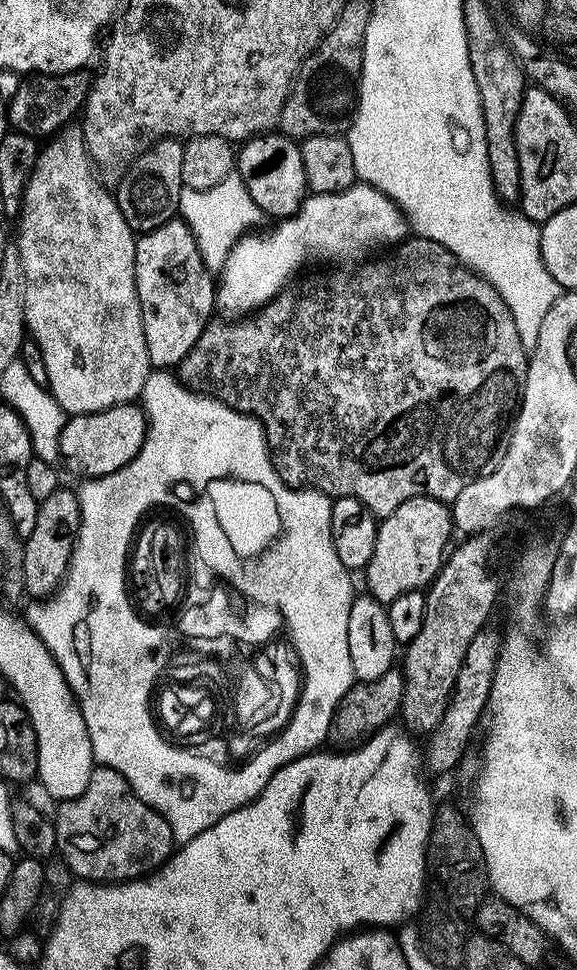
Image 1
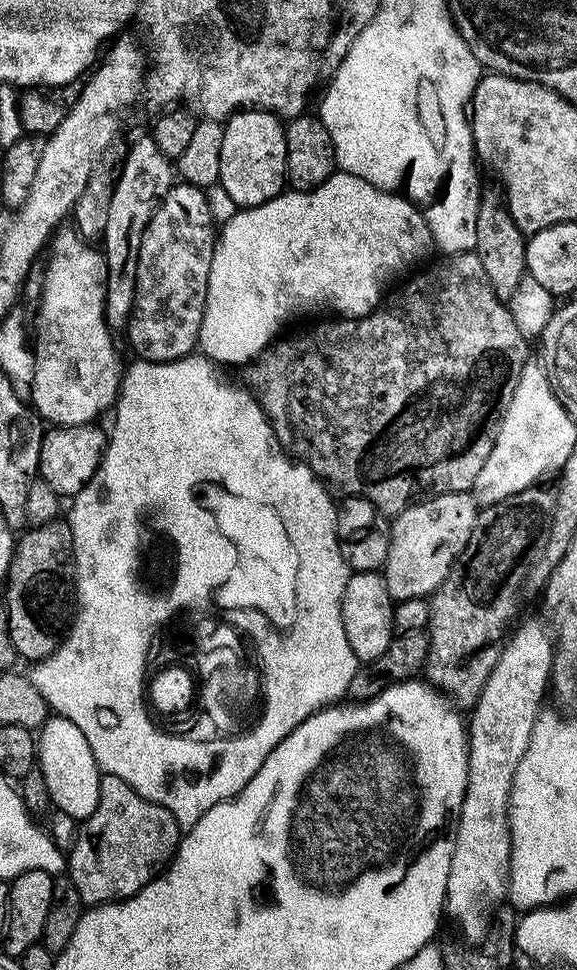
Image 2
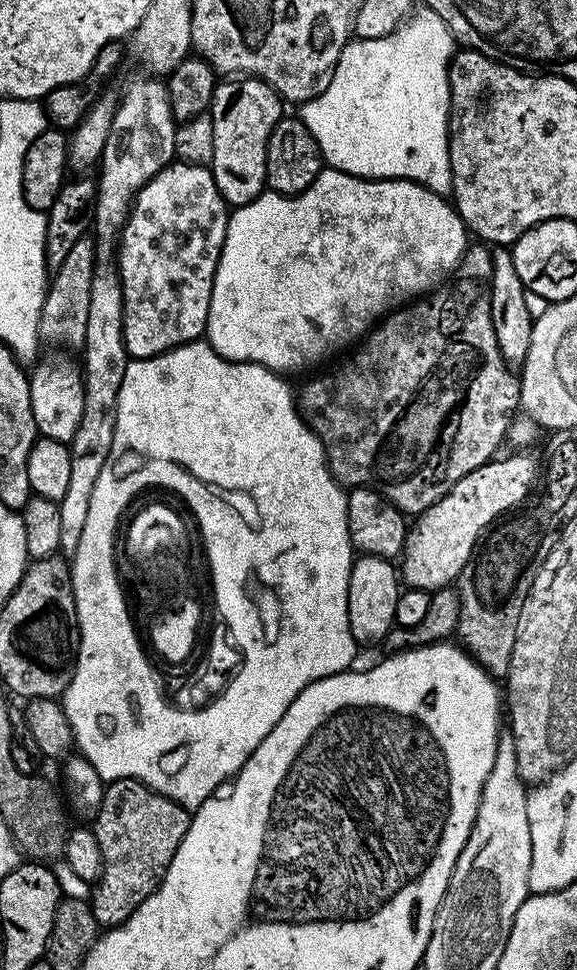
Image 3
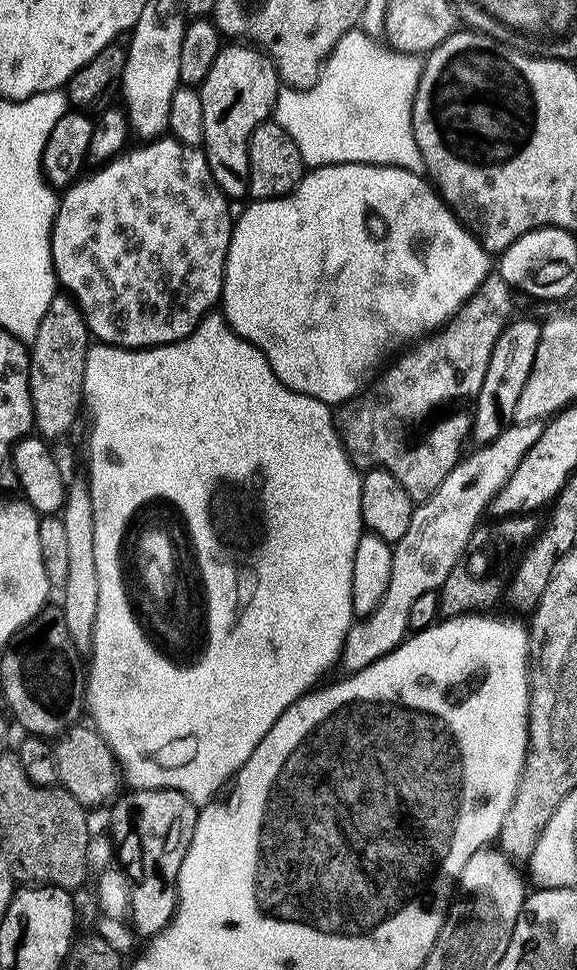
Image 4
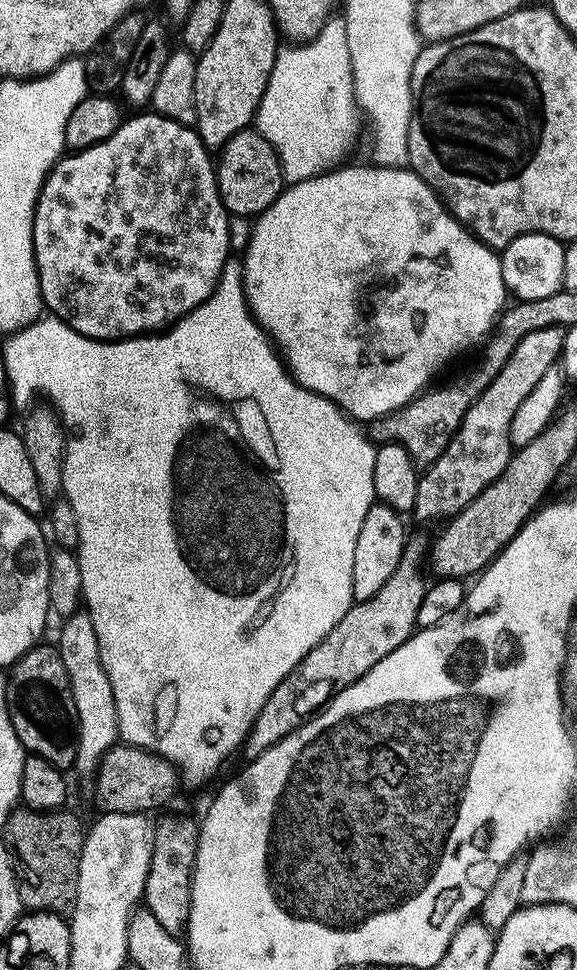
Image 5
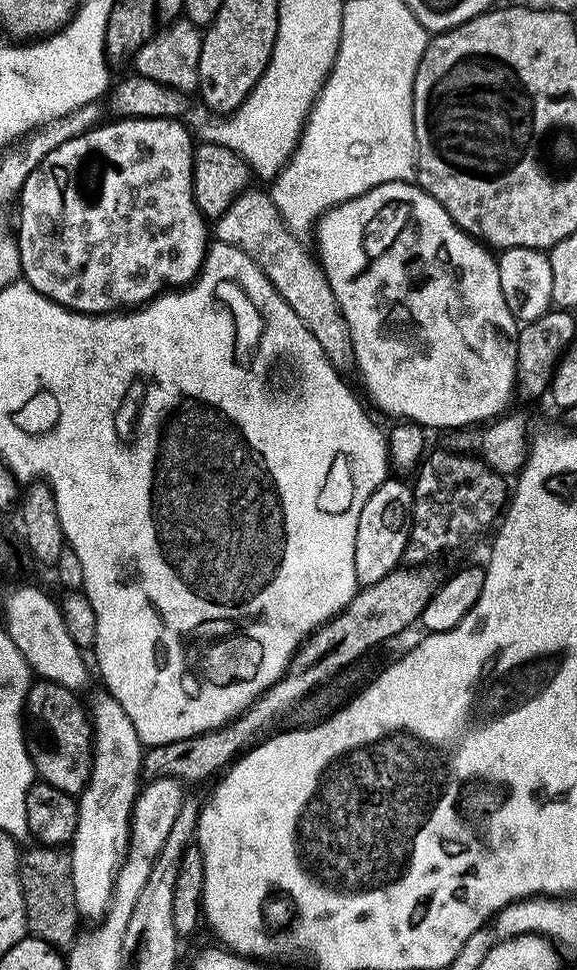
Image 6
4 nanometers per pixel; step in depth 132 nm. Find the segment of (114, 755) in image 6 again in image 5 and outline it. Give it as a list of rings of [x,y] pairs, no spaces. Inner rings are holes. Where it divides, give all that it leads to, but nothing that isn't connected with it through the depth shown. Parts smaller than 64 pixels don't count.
[[[79,610],[67,617],[60,628],[58,647],[62,666],[70,678],[70,690],[74,694],[74,710],[78,714],[78,754],[74,765],[88,778],[95,777],[104,755],[118,742],[118,710],[114,706],[114,690],[110,686],[108,669],[102,660],[100,648],[102,641],[94,630],[92,613]]]

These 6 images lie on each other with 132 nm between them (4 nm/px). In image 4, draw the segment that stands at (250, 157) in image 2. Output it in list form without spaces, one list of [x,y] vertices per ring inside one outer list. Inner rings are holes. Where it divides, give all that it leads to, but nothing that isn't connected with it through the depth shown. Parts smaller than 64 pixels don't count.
[[[228,42],[221,47],[210,74],[198,85],[202,98],[202,151],[214,182],[233,201],[245,199],[250,186],[250,138],[258,125],[273,115],[282,81],[268,53],[247,43]]]

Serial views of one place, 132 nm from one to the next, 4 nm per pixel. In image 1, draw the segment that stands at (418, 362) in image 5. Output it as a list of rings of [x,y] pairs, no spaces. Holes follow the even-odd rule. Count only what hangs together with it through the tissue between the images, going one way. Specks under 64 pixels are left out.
[[[363,182],[334,194],[309,195],[299,212],[273,224],[276,225],[269,232],[249,231],[230,250],[216,289],[215,311],[221,317],[243,318],[255,313],[280,293],[303,264],[315,257],[360,262],[385,246],[399,244],[410,228],[404,213],[389,196]]]

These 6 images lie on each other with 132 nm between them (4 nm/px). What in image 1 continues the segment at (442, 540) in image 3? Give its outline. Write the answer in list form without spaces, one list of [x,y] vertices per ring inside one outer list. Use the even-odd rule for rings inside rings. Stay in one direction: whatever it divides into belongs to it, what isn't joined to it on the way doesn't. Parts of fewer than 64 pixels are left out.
[[[415,496],[402,502],[398,510],[383,517],[376,525],[374,552],[362,569],[362,577],[368,583],[367,595],[387,606],[402,594],[427,589],[446,559],[451,536],[454,536],[452,510],[445,501]]]

